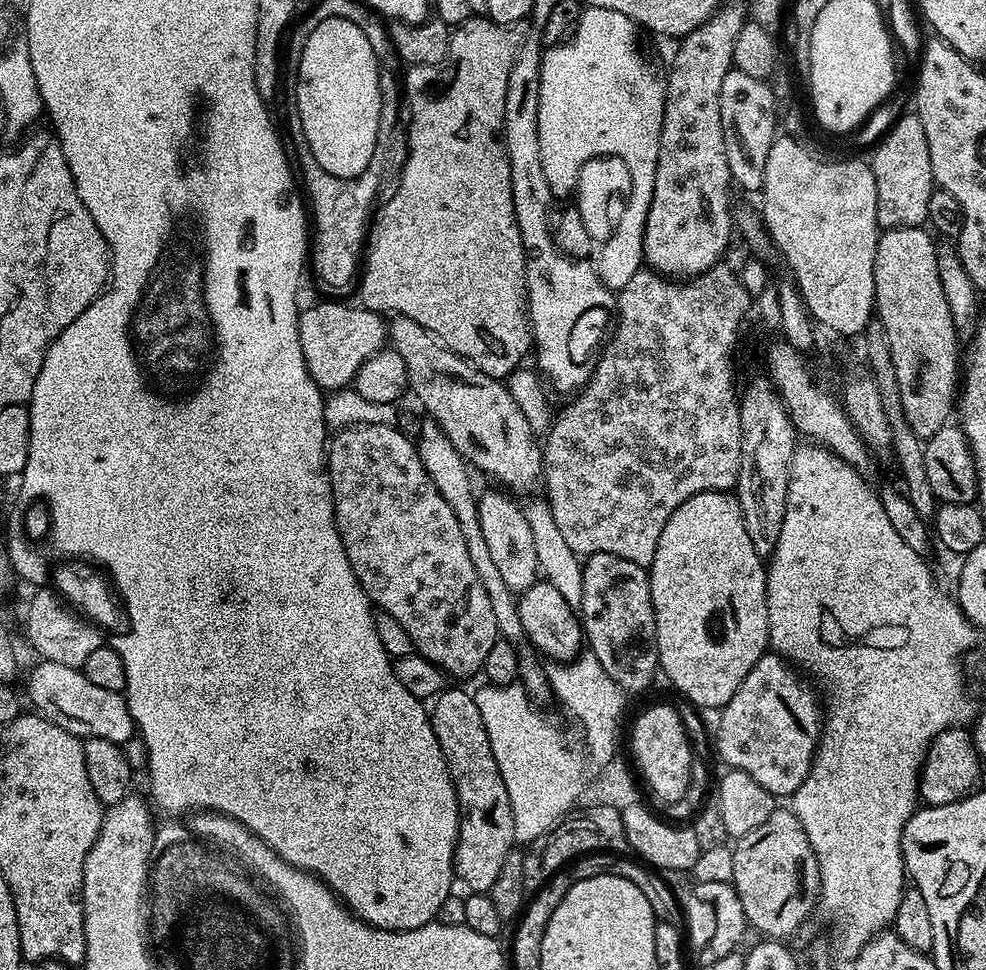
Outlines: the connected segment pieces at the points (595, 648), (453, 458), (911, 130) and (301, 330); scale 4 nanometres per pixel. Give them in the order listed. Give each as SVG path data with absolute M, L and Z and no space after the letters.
M596 552L593 556L587 557L583 565L582 602L578 606L578 615L580 623L584 625L584 635L590 654L600 663L602 670L606 670L610 678L614 678L614 682L624 693L644 692L655 682L660 666L648 569L626 558L618 558L618 554L605 552Z
M424 418L421 422L420 437L417 435L414 443L426 474L430 474L430 482L438 486L438 494L446 498L450 510L454 510L454 518L458 518L458 526L462 526L462 538L466 538L466 551L470 554L470 562L474 562L474 571L478 573L482 587L485 588L486 594L490 594L490 606L494 610L494 622L498 622L500 636L512 644L519 645L525 639L525 634L522 630L522 618L518 618L518 596L506 586L483 538L482 526L479 524L478 496L476 492L472 493L473 473L469 465L454 446L454 442L446 438L444 431L431 418Z
M915 114L904 116L884 137L870 159L876 187L876 222L881 229L885 228L918 228L928 219L930 194L934 191L932 167L930 166L930 146L926 146L926 130Z
M316 304L313 308L304 308L300 313L300 325L298 326L298 334L300 335L300 341L302 342L302 358L306 362L306 370L310 374L310 378L314 378L316 385L321 390L339 390L349 387L355 381L358 370L362 366L362 362L366 362L366 358L370 358L376 352L381 351L386 344L386 320L381 313L372 312L369 308L363 306L355 306L351 308L348 304Z

